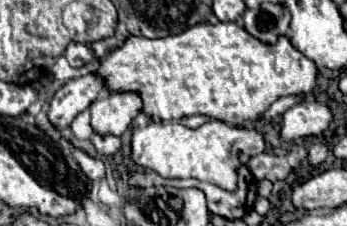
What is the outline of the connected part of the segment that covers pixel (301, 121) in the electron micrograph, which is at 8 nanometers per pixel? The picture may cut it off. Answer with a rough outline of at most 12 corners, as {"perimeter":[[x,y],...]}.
{"perimeter":[[299,102],[281,118],[281,140],[321,136],[331,110]]}

